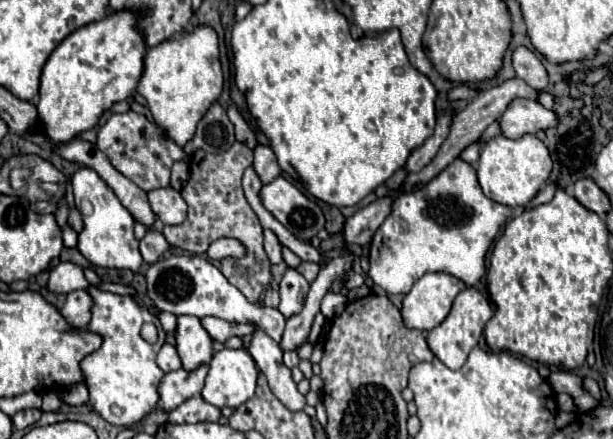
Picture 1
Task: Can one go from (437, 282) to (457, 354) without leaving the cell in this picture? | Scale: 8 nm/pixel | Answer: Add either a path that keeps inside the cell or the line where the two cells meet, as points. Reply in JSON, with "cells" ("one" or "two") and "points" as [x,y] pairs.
{"cells":"two","points":[[428,332],[445,320],[445,317],[451,312],[455,297],[466,287]]}

